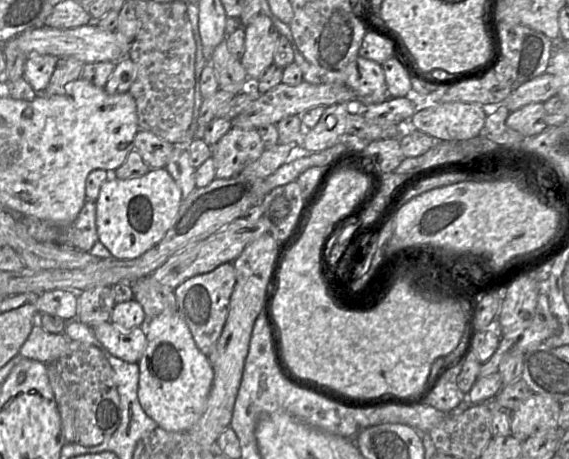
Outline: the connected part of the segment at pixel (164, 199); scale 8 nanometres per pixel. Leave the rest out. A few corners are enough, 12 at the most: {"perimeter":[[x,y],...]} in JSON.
{"perimeter":[[165,168],[109,176],[98,241],[117,259],[157,245],[181,190]]}

